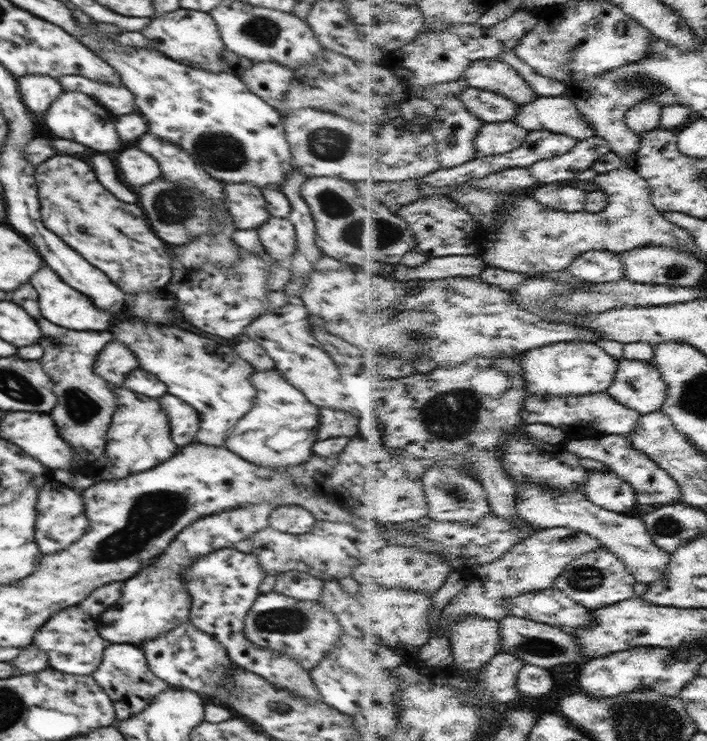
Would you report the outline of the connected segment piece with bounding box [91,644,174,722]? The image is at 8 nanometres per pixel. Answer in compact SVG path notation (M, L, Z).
M112 644L112 646L108 646L104 650L102 664L98 665L91 676L113 700L116 722L140 714L142 710L149 706L149 702L156 698L157 694L174 687L157 678L149 670L144 652L136 646L130 646L130 644Z

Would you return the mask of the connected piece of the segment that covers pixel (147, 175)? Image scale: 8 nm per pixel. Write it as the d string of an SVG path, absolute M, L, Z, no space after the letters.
M128 148L120 152L116 162L124 180L136 188L152 183L161 177L158 162L138 148Z

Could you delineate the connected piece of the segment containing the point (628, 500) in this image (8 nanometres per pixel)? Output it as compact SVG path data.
M611 469L591 470L584 491L592 502L617 513L631 513L638 505L634 486Z

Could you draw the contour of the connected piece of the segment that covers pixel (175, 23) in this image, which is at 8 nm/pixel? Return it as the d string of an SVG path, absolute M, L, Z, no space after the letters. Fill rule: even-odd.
M176 10L172 14L164 14L160 18L154 18L150 26L146 26L141 32L152 46L156 46L158 51L174 60L188 62L186 65L202 66L206 70L216 70L222 72L224 44L218 25L210 13L199 10Z

